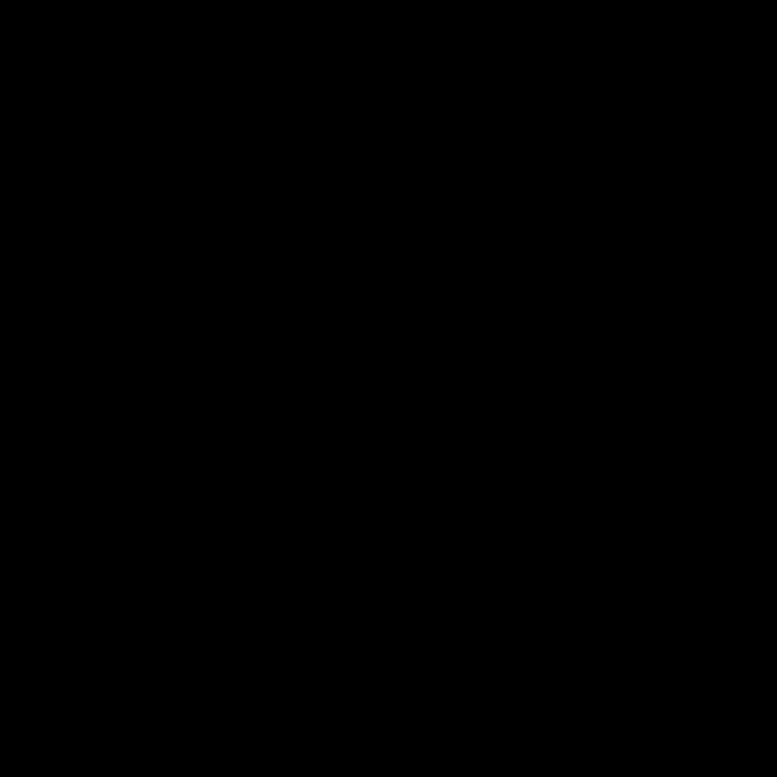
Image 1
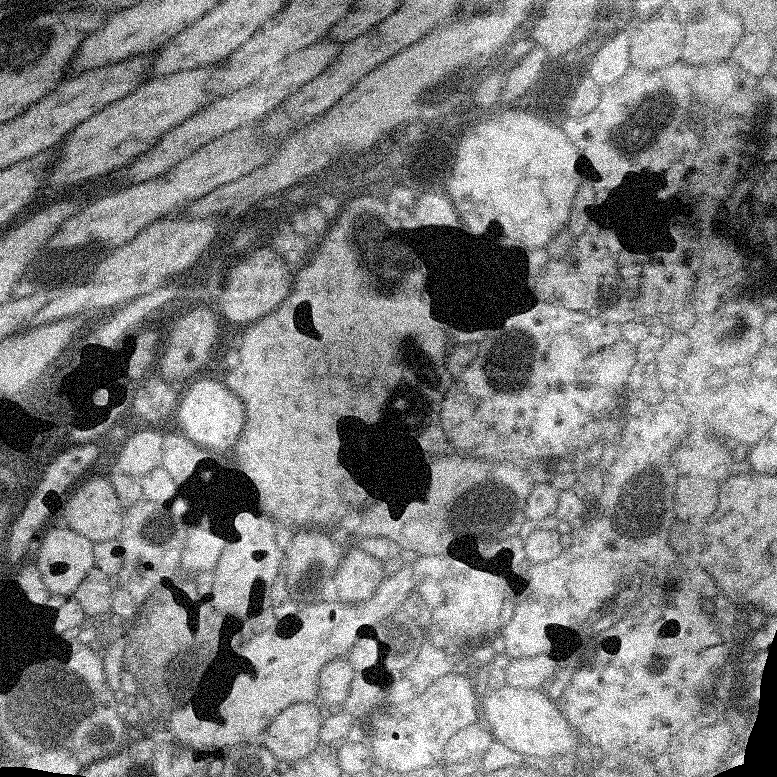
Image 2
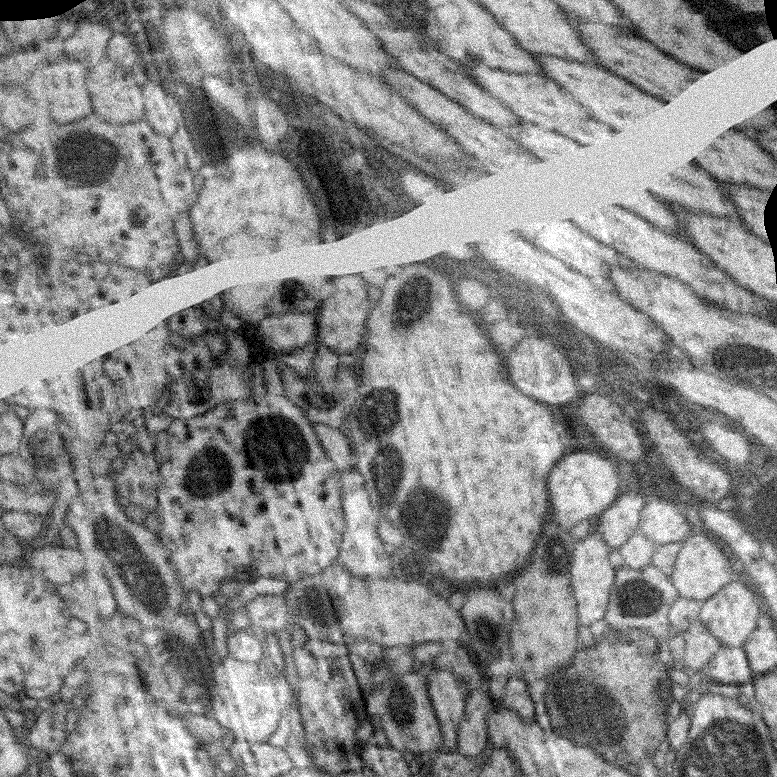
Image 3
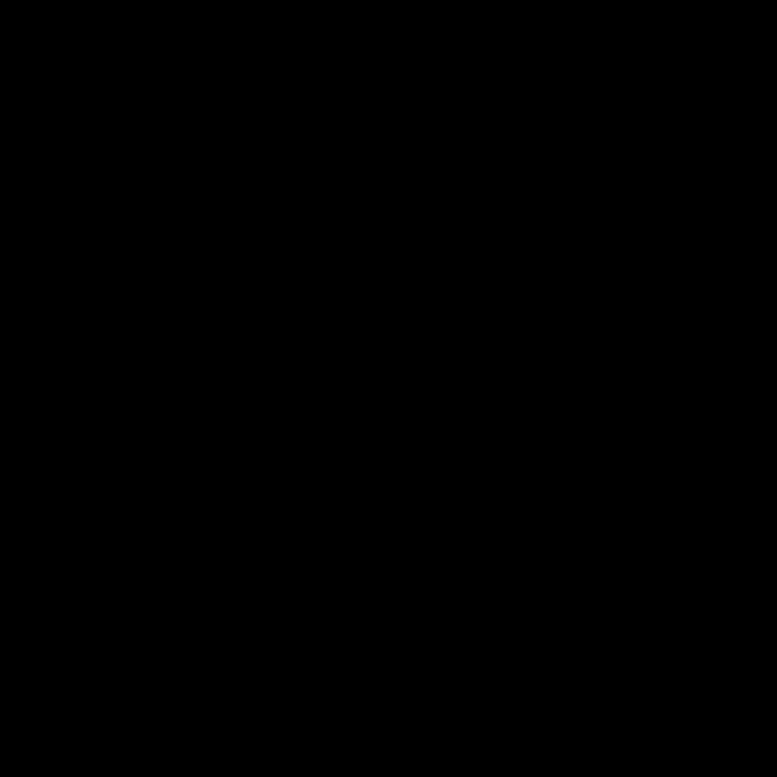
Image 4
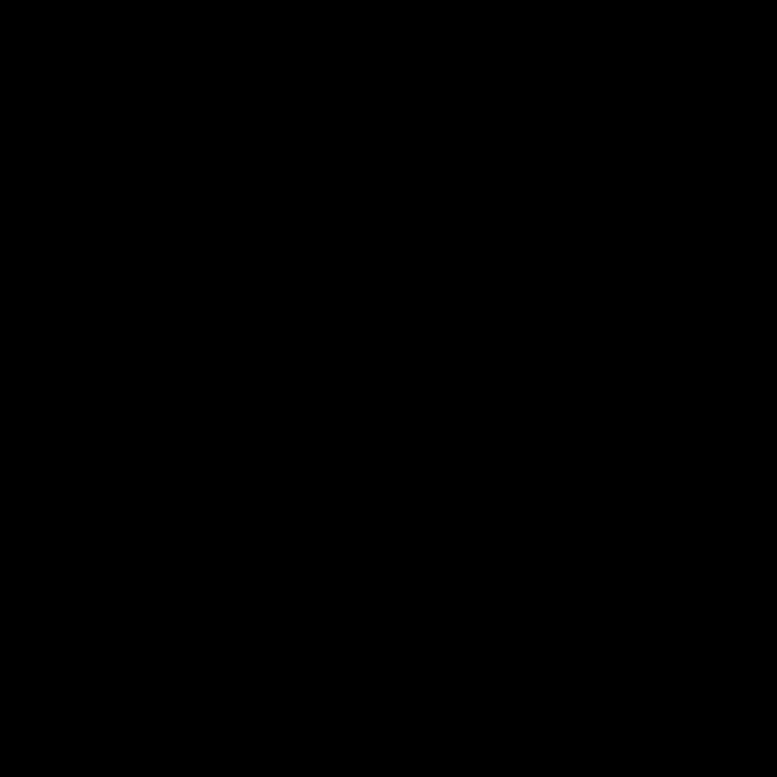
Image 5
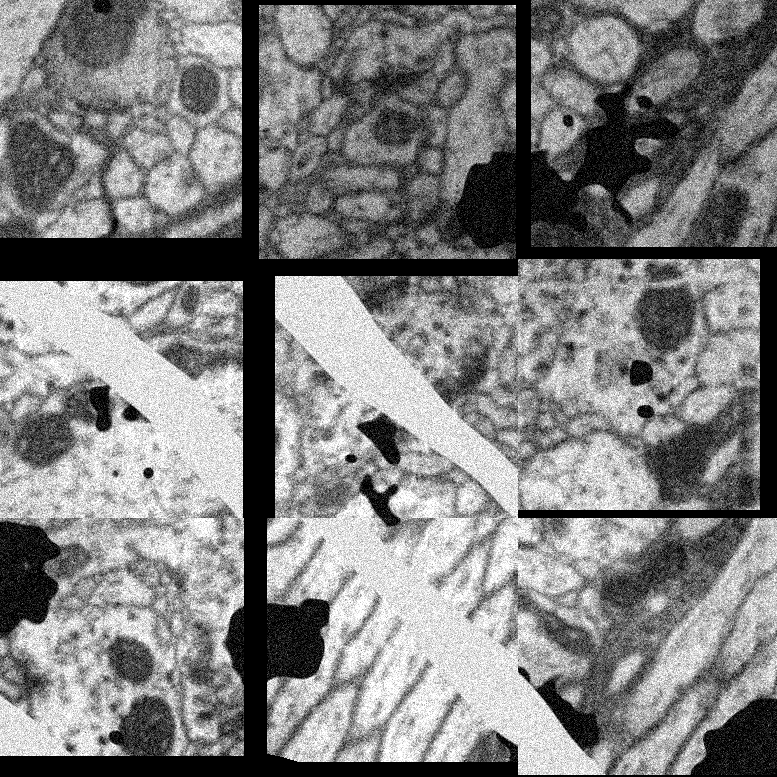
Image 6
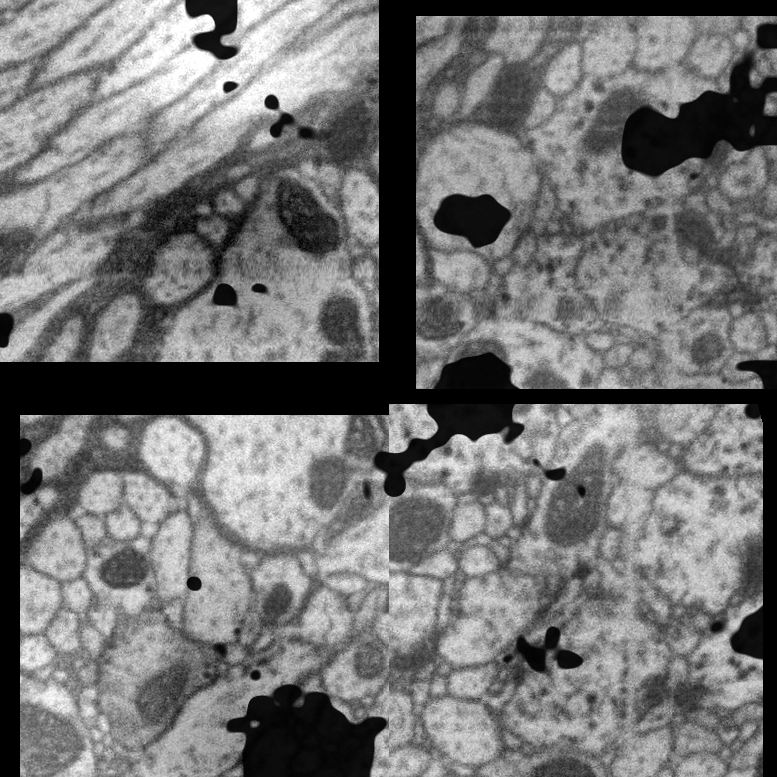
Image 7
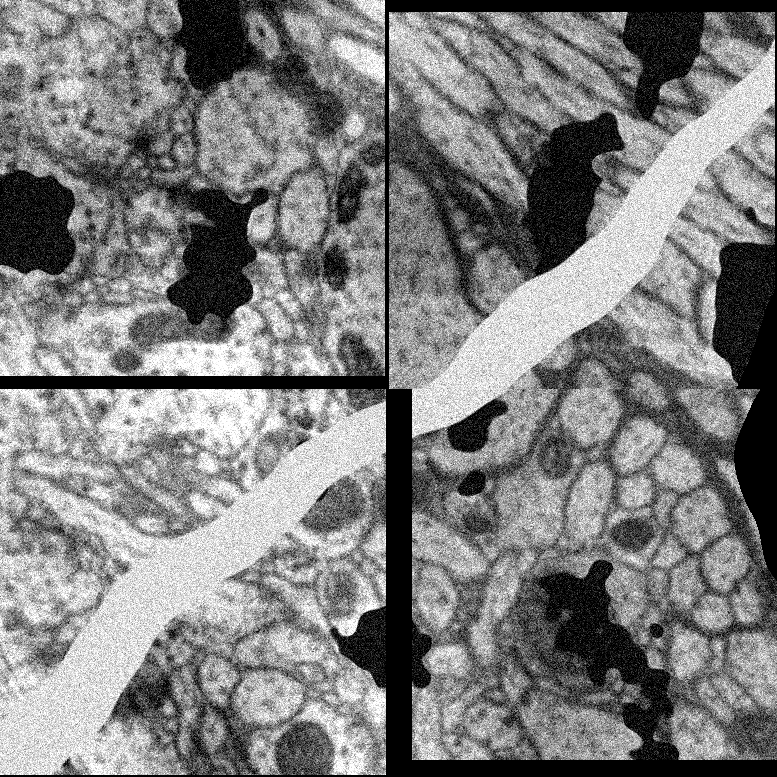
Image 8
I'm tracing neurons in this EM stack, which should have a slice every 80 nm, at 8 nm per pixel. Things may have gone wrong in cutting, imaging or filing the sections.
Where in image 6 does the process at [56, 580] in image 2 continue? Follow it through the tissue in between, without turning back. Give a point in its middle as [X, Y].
[171, 189]

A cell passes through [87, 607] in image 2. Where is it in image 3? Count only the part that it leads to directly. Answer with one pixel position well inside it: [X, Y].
[702, 647]

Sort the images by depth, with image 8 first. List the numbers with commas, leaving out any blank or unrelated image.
8, 6, 3, 7, 2

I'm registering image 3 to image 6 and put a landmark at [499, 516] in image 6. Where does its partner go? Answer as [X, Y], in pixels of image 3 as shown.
[260, 620]

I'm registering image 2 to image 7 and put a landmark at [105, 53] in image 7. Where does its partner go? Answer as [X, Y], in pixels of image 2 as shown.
[184, 67]

